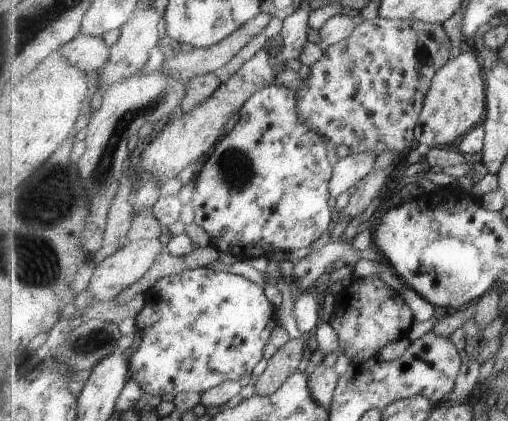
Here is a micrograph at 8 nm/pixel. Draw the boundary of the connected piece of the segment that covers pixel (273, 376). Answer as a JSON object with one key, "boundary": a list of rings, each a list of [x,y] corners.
{"boundary":[[[291,338],[283,346],[277,348],[268,360],[266,369],[259,375],[254,393],[260,397],[276,393],[300,369],[304,351],[306,351],[304,338]]]}

